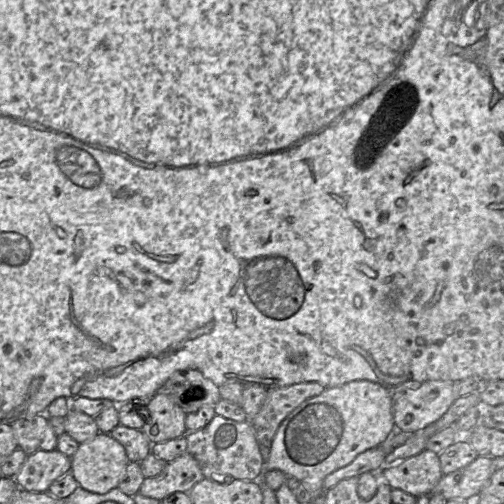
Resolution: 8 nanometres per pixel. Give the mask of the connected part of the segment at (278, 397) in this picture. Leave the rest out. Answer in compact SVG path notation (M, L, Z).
M301 382L268 388L267 397L258 413L249 418L260 447L271 447L282 421L308 398L319 395L325 387L318 382Z

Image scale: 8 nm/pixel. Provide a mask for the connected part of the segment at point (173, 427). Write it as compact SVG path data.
M163 392L146 401L146 422L140 429L151 444L166 442L187 435L187 414Z

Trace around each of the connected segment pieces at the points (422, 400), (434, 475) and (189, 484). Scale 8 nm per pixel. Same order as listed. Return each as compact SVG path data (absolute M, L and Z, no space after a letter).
M426 381L418 387L410 387L392 393L392 413L395 430L416 432L440 419L456 400L453 383L448 381Z
M424 449L404 461L381 469L392 489L401 489L415 497L429 496L443 476L439 455Z
M186 451L168 462L159 475L145 478L138 493L161 501L176 492L188 493L203 478L199 463Z

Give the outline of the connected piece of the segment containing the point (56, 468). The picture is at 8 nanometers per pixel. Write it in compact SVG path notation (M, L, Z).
M54 449L38 450L28 455L19 472L13 477L20 489L47 492L50 485L71 471L71 458Z

